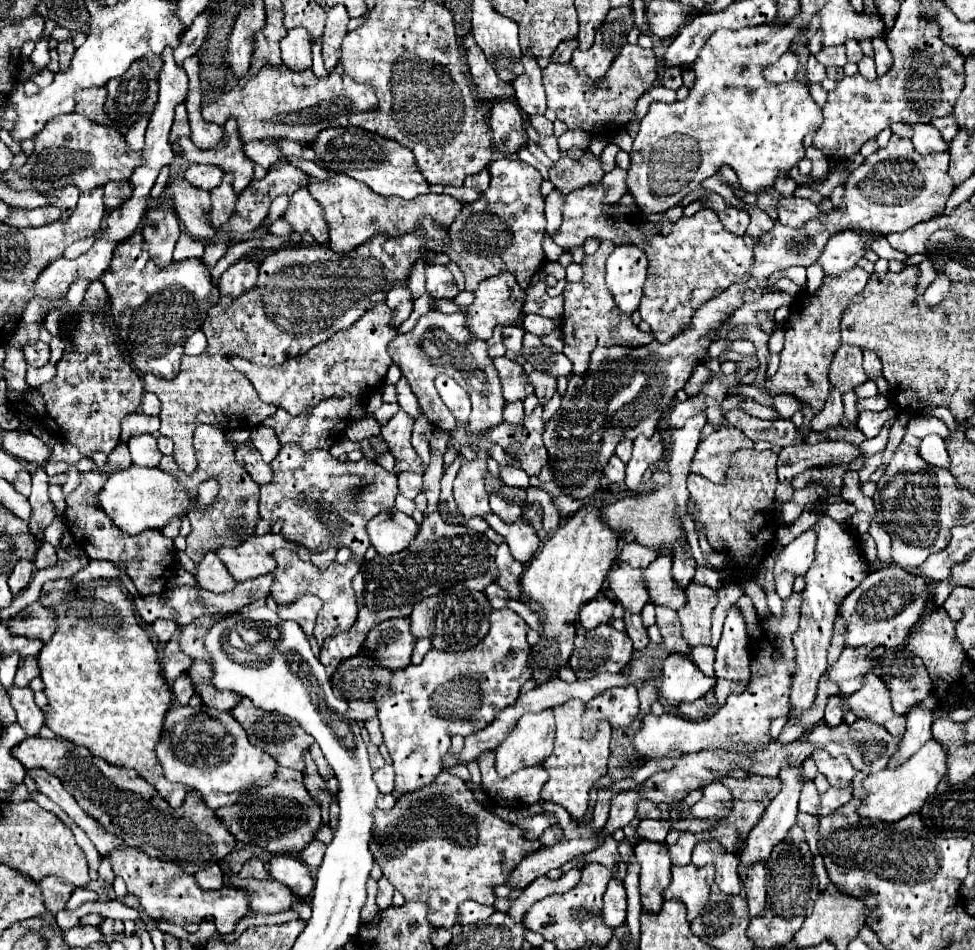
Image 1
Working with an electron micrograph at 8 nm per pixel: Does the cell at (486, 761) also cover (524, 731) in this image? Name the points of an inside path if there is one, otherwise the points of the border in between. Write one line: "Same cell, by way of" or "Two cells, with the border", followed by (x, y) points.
Two cells, with the border (493, 751), (496, 756), (495, 768), (504, 777), (514, 774), (517, 770), (542, 764)

